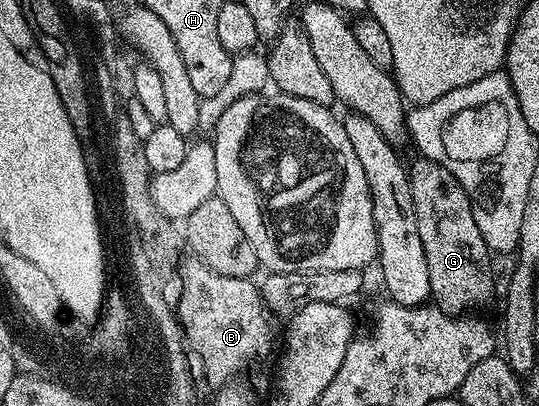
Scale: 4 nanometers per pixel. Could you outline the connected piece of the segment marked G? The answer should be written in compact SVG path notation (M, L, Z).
M415 158L415 161L410 161L409 164L409 175L411 178L411 189L413 190L413 210L417 214L417 231L421 233L421 246L425 246L425 262L429 262L429 290L431 291L431 300L433 301L434 307L440 308L443 313L447 316L463 316L464 314L470 313L467 312L470 308L479 308L482 304L487 304L491 300L491 295L495 292L495 280L491 277L491 259L493 259L492 253L489 251L487 247L487 243L485 242L485 238L481 238L481 230L477 230L477 221L473 218L473 206L469 202L469 194L465 194L465 190L462 186L457 182L457 178L453 178L453 174L449 174L449 170L445 170L445 166L441 166L437 162L433 162L432 160L426 158Z

